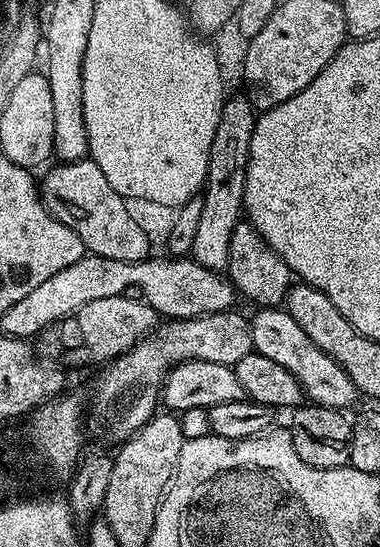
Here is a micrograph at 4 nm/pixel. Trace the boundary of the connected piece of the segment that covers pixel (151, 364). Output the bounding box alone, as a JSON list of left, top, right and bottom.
[93,308,254,444]

